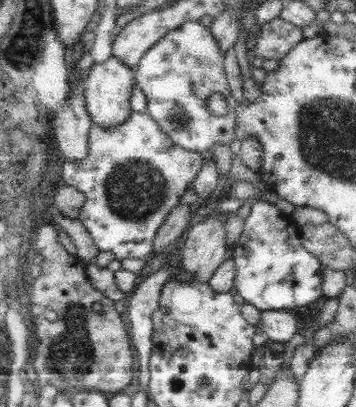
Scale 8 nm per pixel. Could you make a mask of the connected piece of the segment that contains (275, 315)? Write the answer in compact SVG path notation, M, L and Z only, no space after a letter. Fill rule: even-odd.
M262 310L258 323L259 331L268 335L271 342L290 341L298 331L294 313L286 310Z

